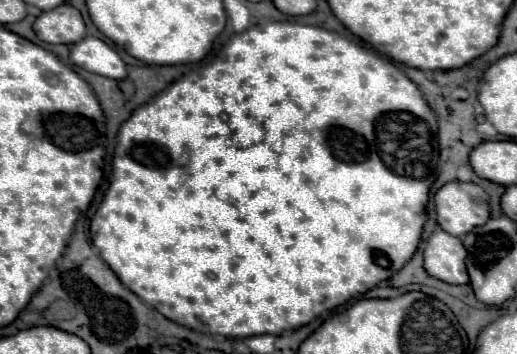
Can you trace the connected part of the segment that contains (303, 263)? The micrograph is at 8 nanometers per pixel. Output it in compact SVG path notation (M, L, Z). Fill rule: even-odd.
M264 22L232 36L224 46L224 54L216 62L212 59L213 56L208 58L204 65L193 63L194 74L172 82L166 90L156 94L150 104L136 108L122 128L118 128L110 188L104 192L106 196L94 218L87 218L86 212L80 215L72 236L78 231L78 226L84 226L90 240L90 225L93 245L116 272L120 282L162 316L182 326L226 338L248 338L254 334L276 336L306 326L322 312L368 292L382 280L392 278L412 258L426 222L430 184L436 178L436 114L426 104L418 86L390 60L384 60L376 52L318 26Z

